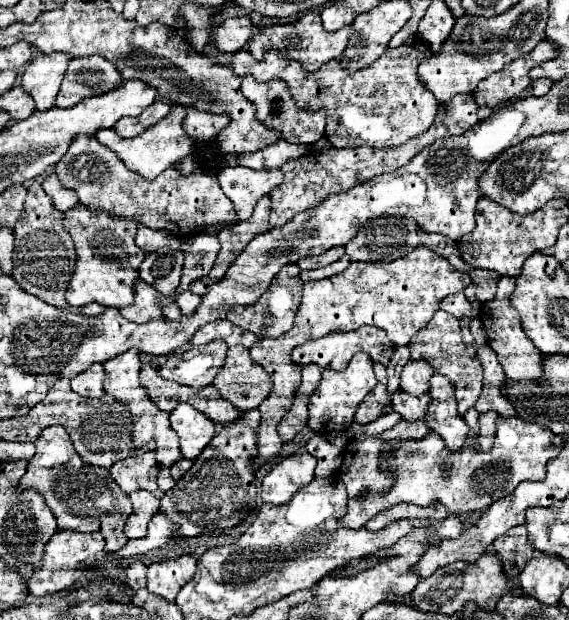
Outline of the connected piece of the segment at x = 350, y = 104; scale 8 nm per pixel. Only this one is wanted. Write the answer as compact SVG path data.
M413 38L399 48L387 48L373 64L351 74L337 58L325 62L317 72L307 72L299 62L285 58L277 48L265 52L263 60L257 60L249 50L239 50L233 54L233 72L251 74L259 82L281 78L301 106L309 110L327 106L325 134L333 148L393 148L403 146L433 124L439 102L417 78L417 66L429 54L429 46L421 42L421 38Z

